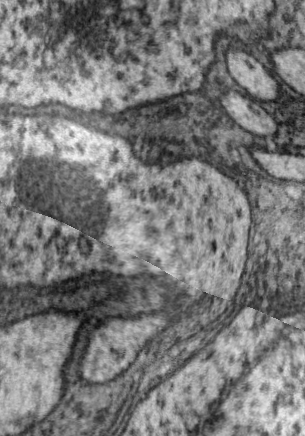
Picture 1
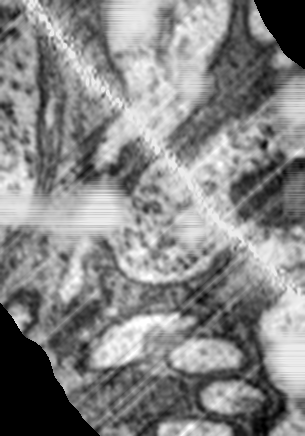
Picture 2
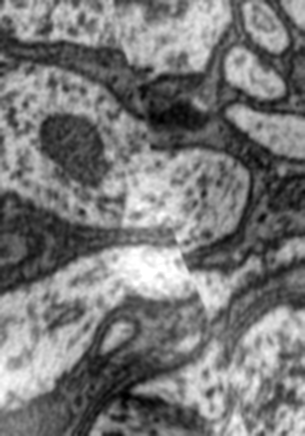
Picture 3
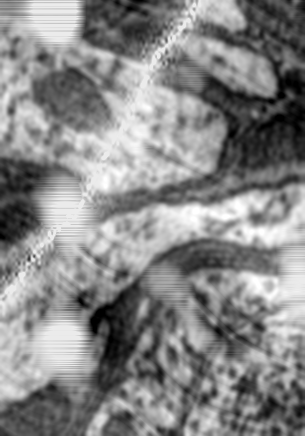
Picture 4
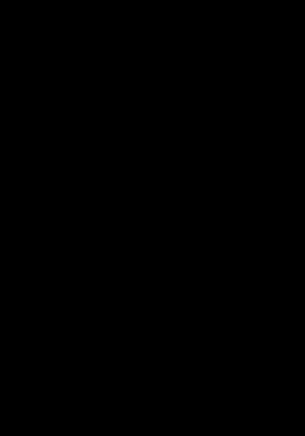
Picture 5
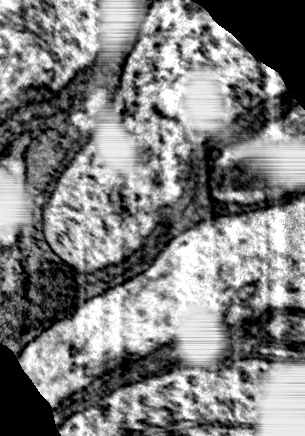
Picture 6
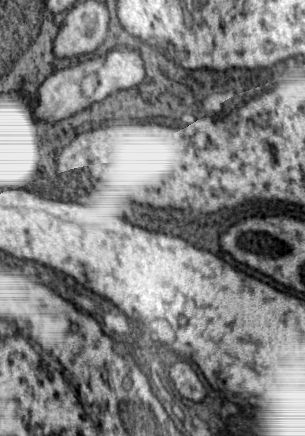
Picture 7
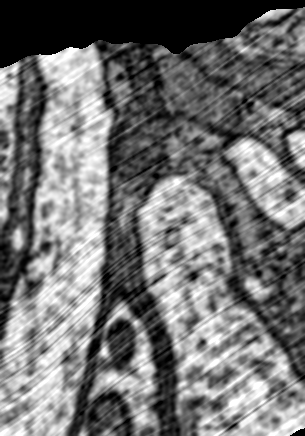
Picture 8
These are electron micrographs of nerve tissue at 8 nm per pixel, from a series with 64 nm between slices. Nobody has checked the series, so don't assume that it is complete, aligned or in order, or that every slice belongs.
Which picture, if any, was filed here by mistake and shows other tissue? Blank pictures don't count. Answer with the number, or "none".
none

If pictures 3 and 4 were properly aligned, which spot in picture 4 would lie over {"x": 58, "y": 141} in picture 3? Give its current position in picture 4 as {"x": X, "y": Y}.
{"x": 45, "y": 97}

